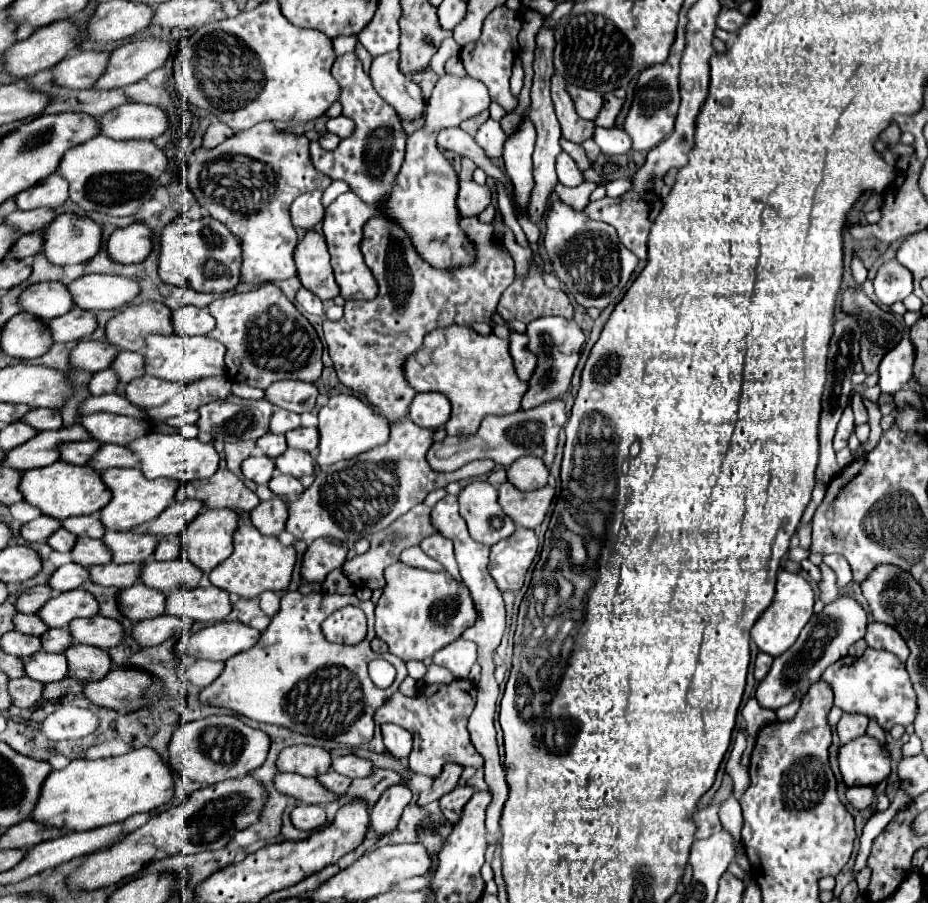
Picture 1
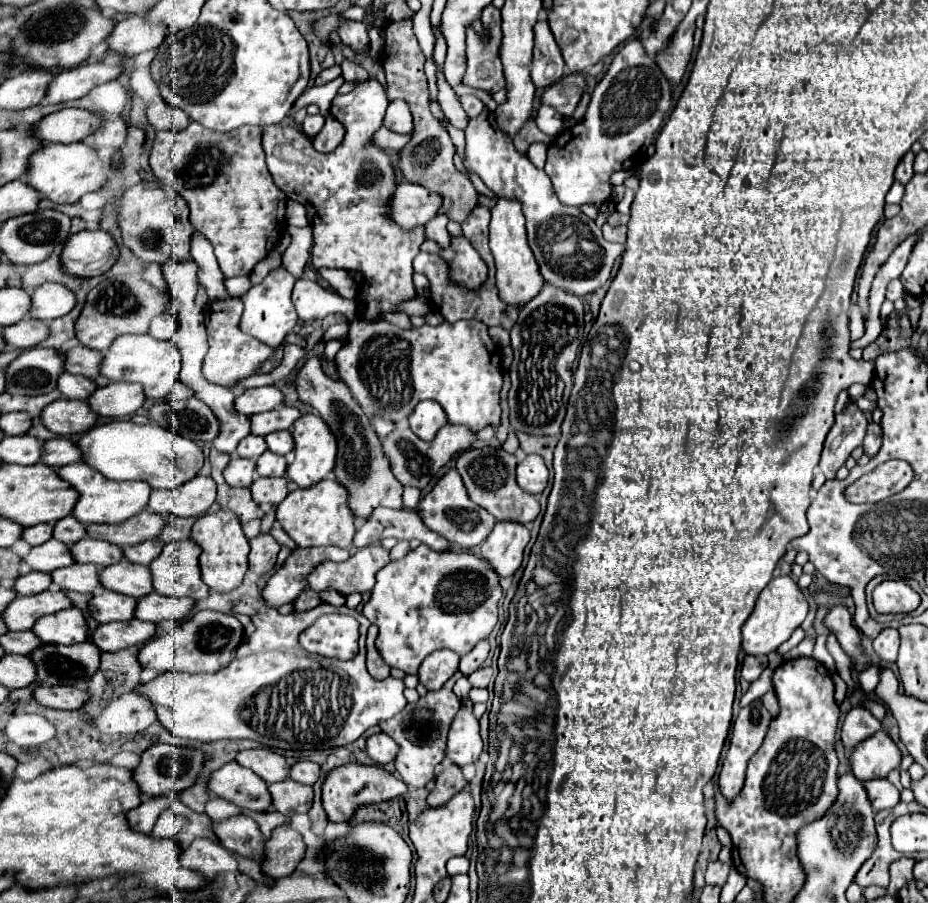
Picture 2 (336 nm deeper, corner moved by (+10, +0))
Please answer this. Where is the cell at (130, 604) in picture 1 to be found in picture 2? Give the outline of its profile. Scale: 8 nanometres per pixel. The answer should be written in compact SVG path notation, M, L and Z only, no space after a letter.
M105 590L101 596L93 596L89 600L89 614L99 624L115 620L131 620L135 614L135 606L137 606L135 598Z

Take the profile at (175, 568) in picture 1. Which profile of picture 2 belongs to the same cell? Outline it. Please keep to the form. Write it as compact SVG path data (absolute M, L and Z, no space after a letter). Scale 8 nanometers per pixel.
M121 560L117 564L103 568L99 572L99 582L103 588L111 592L119 592L119 594L133 596L133 598L141 598L153 592L149 568L127 562L127 560Z

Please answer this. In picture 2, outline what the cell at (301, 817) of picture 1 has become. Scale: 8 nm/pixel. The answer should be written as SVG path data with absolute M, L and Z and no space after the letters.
M285 824L275 828L271 840L265 844L265 860L261 862L261 872L273 880L279 880L291 876L303 858L305 842L301 834Z

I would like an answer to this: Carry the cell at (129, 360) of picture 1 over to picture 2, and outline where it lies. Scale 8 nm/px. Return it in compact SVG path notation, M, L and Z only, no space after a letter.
M73 346L65 352L65 370L71 374L81 374L87 378L99 376L99 364L101 364L101 352L95 352L85 346Z

